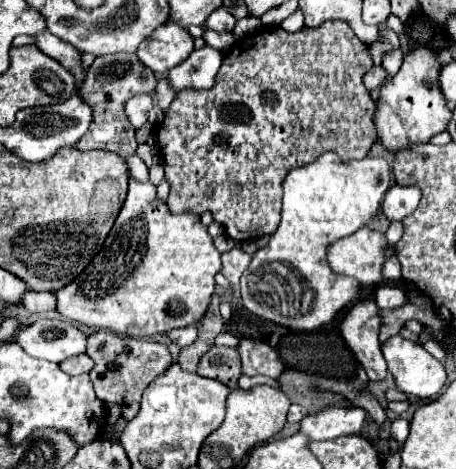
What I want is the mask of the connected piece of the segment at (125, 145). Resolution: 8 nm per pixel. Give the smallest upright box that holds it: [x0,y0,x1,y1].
[75,54,157,158]

